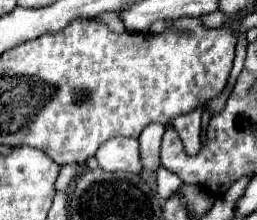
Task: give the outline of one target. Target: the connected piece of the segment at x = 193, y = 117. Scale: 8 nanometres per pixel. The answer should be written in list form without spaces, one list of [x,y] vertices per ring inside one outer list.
[[[198,106],[196,110],[176,116],[174,120],[170,120],[170,126],[174,126],[182,138],[184,144],[184,152],[186,154],[198,154],[200,150],[200,116],[202,116],[204,106]]]

